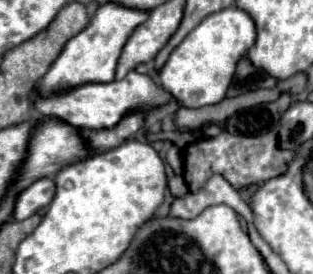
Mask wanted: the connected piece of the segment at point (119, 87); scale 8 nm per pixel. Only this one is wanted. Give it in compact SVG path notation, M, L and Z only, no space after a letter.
M131 71L129 77L123 81L113 81L113 83L87 83L75 89L69 89L65 93L57 93L53 97L37 97L35 95L35 109L43 115L57 115L65 119L67 123L81 127L81 129L111 129L115 127L125 115L131 113L149 113L153 109L159 109L167 105L173 97L157 85L157 81L149 75L139 75L137 71Z

